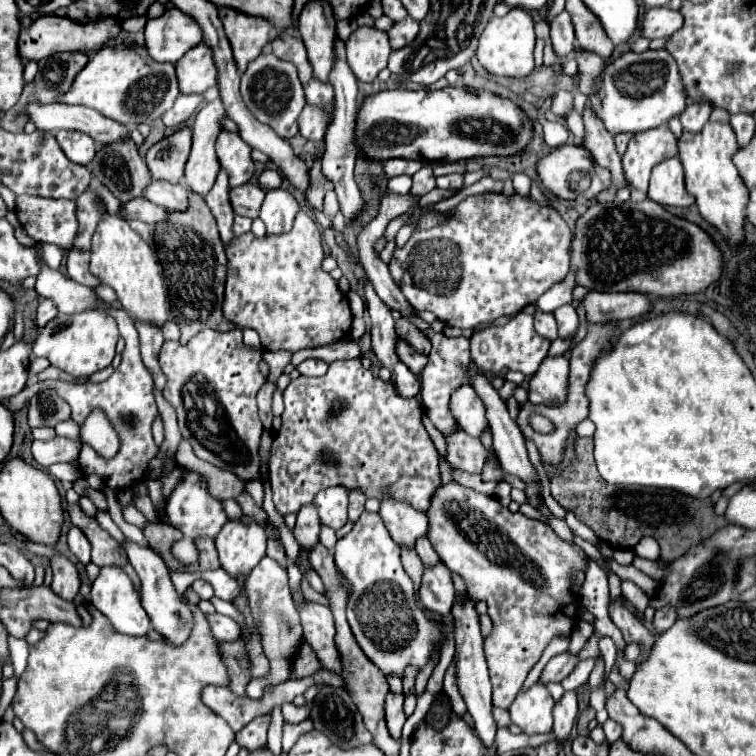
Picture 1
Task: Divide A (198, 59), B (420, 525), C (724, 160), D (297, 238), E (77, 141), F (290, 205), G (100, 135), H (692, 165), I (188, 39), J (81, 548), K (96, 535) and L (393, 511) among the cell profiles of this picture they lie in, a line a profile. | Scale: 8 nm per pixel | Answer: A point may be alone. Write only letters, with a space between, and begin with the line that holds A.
A
B L
C H
D
E
F
G
I
J
K

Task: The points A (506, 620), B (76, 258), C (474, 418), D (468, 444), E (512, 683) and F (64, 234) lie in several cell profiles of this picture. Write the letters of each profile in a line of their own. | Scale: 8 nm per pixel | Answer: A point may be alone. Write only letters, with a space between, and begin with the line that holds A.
A E
B
C
D
F

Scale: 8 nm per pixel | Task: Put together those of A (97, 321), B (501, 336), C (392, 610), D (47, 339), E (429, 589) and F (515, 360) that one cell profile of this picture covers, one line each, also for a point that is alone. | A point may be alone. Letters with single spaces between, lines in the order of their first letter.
A D
B F
C
E

